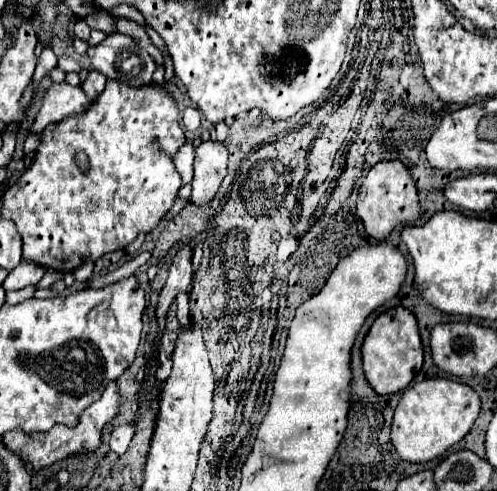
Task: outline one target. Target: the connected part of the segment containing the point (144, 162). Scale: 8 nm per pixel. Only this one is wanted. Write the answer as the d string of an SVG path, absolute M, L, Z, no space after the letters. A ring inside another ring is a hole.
M107 81L105 91L83 115L73 115L45 127L33 165L3 197L1 217L15 221L23 237L23 259L61 273L71 273L85 261L97 261L105 253L125 249L137 235L151 233L171 209L181 187L173 155L183 143L185 133L177 123L177 103L173 97L151 85L131 89L129 85L119 85L119 81ZM79 149L89 157L87 175L77 169L73 159Z

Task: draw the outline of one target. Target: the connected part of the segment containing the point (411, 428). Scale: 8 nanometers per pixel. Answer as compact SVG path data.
M427 379L403 393L393 417L391 441L401 459L427 463L441 457L449 447L459 443L473 427L481 409L479 395L465 383L451 379Z

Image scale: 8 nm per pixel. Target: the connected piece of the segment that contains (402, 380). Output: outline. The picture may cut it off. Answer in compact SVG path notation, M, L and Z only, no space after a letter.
M393 307L381 313L363 341L363 369L365 377L379 395L399 393L423 367L423 345L415 315L405 307Z

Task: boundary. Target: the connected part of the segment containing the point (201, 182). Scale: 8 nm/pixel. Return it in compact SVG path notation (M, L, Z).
M205 141L195 149L195 175L189 201L197 207L205 207L213 201L221 181L227 175L227 149L223 143Z

